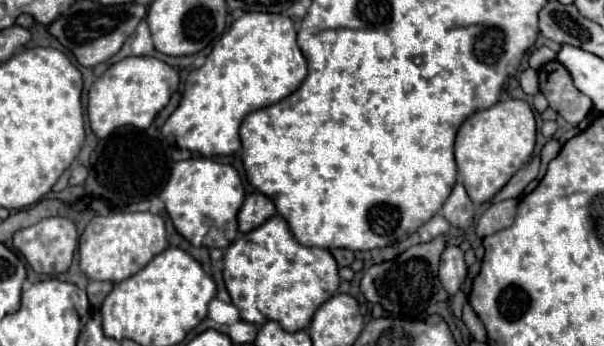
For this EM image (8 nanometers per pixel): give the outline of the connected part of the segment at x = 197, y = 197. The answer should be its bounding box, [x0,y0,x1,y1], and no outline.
[160,159,244,249]

